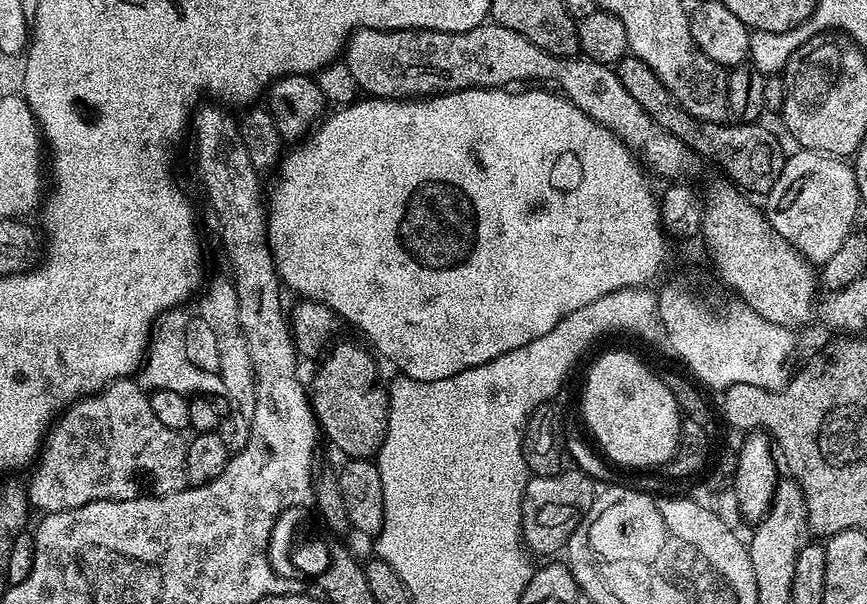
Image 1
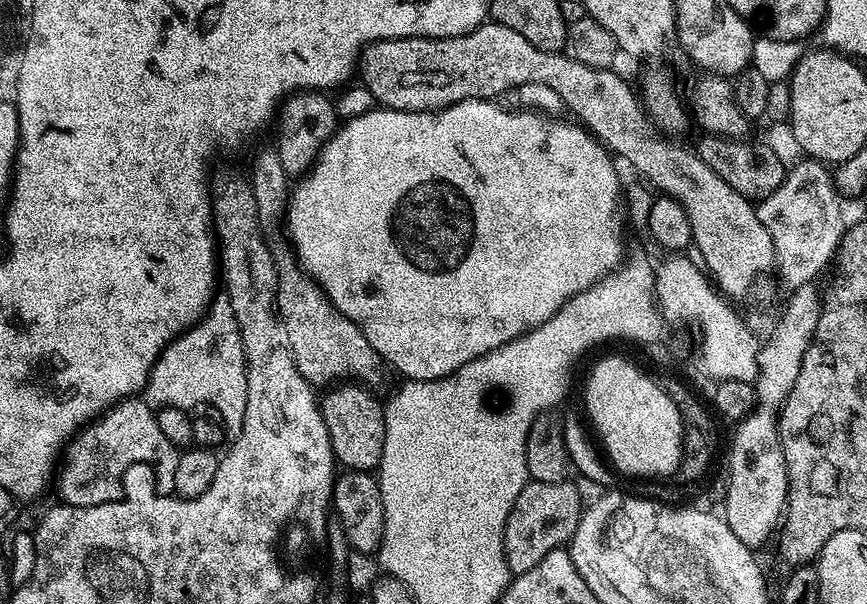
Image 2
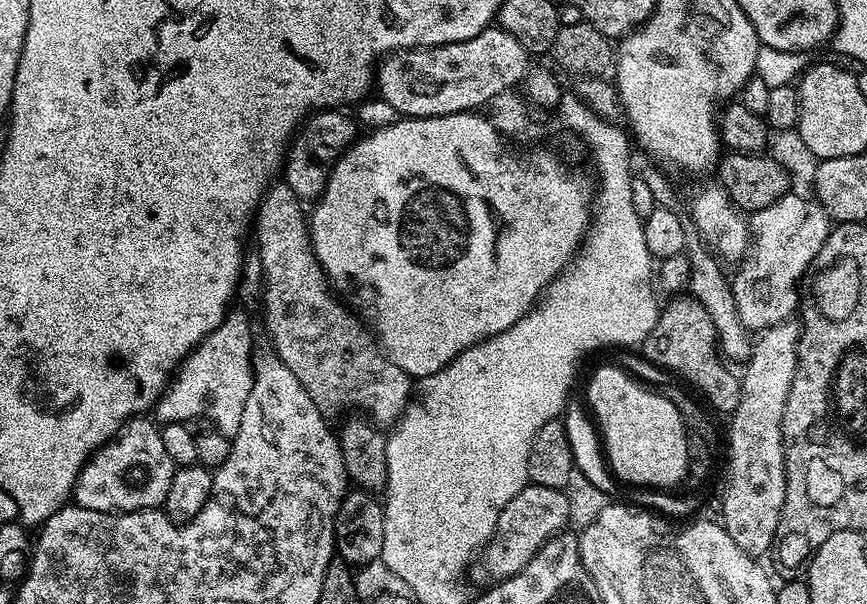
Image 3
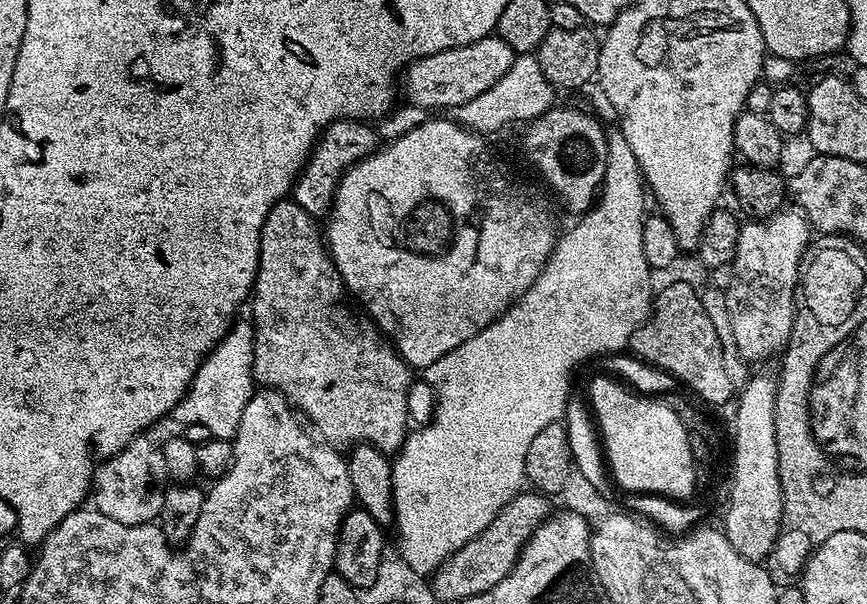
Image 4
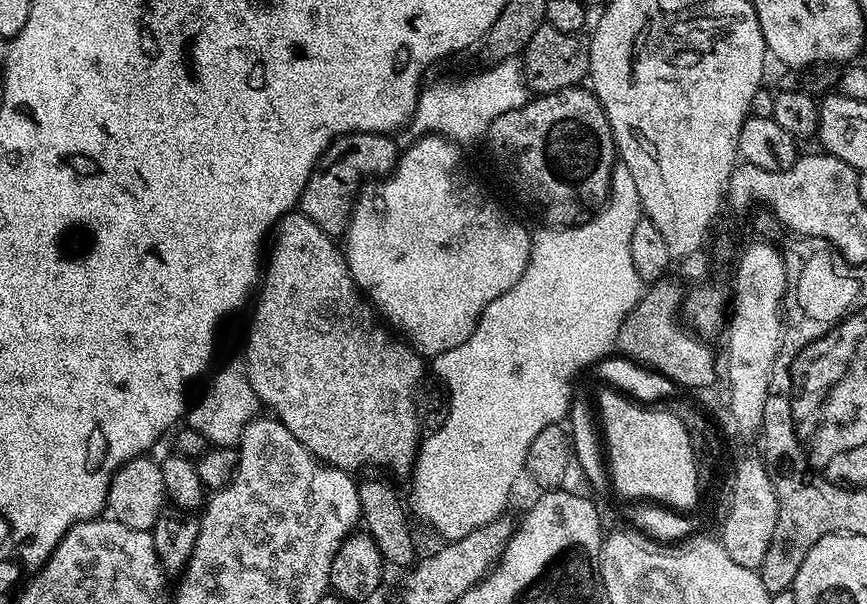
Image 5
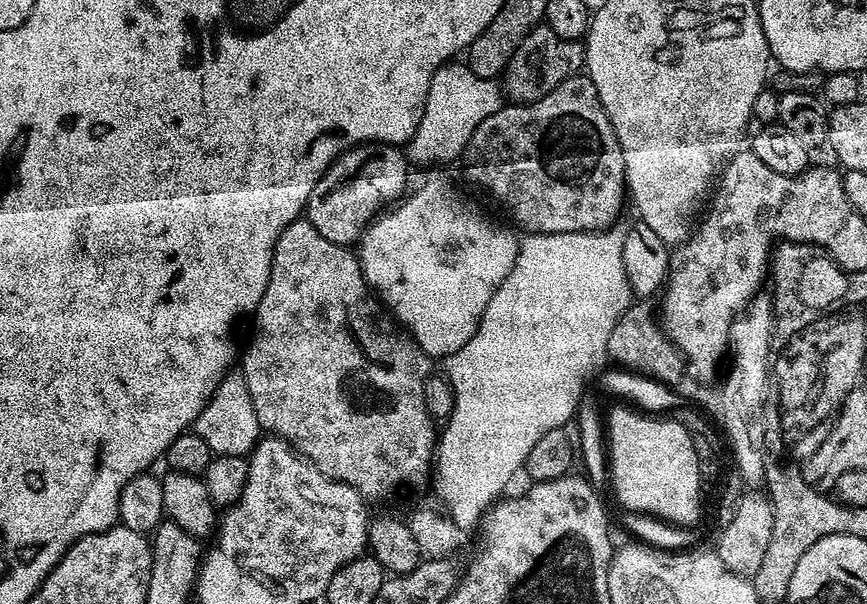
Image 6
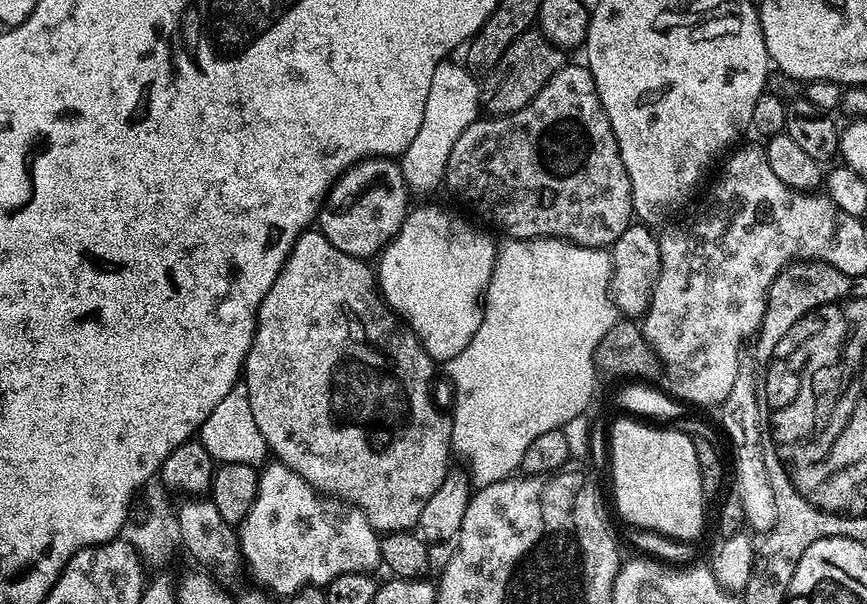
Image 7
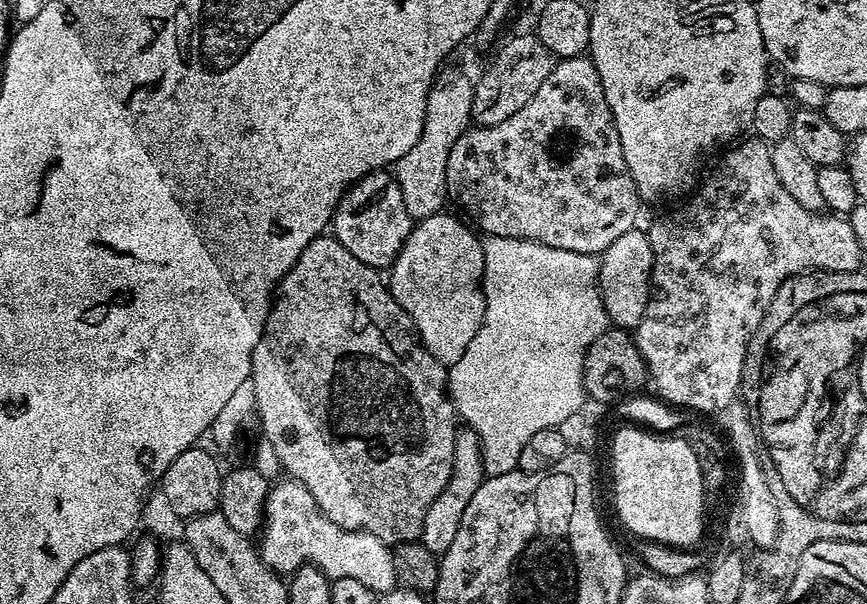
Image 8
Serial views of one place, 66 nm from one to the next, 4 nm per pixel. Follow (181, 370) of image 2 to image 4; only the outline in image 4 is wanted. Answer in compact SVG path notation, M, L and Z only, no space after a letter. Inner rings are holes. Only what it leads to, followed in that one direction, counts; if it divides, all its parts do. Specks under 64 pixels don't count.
M240 318L233 323L217 343L216 347L204 357L198 366L194 378L188 383L186 394L172 407L171 419L176 419L180 426L197 424L206 426L210 434L217 440L235 440L238 422L242 422L242 410L246 410L246 402L250 402L254 391L254 377L252 374L252 326L247 319Z

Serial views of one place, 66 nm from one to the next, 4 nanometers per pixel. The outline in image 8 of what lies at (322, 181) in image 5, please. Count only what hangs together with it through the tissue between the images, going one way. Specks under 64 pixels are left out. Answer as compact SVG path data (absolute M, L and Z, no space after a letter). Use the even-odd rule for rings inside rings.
M381 170L366 174L348 187L334 210L330 232L343 248L358 258L358 262L366 262L366 266L377 270L388 270L398 258L413 227L412 215L402 202L402 192L395 175Z

